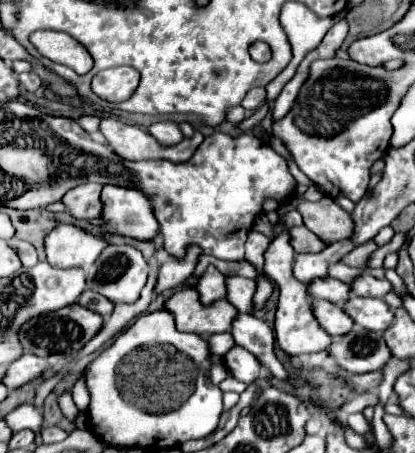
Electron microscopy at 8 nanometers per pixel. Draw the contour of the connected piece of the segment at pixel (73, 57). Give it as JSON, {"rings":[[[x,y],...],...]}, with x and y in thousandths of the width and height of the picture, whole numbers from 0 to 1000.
{"rings":[[[84,68],[75,77],[75,95],[113,117],[130,137],[157,137],[157,143],[181,155],[186,163],[207,163],[219,155],[219,126],[210,108],[147,68]]]}

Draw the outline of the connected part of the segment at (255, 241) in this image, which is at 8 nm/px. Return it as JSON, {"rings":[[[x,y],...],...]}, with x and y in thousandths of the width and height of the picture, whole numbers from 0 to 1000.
{"rings":[[[614,506],[600,514],[595,532],[590,532],[590,572],[605,576],[624,603],[629,603],[629,585],[634,585],[634,554],[643,550],[643,541],[653,536],[648,523],[639,523],[634,514],[619,514]]]}

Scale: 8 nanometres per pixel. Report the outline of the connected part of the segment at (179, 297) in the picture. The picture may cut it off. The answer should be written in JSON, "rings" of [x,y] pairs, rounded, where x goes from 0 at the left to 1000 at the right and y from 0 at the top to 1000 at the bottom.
{"rings":[[[470,638],[422,642],[393,673],[422,700],[422,722],[431,731],[475,735],[484,744],[513,735],[542,735],[557,726],[557,709],[571,682],[547,664],[518,664],[513,673],[489,673]]]}

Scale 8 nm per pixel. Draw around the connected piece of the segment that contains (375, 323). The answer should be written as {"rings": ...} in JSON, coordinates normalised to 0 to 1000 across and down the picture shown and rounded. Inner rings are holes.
{"rings":[[[846,651],[827,678],[855,717],[870,717],[875,726],[889,726],[889,731],[928,731],[947,709],[947,691],[923,660]]]}

